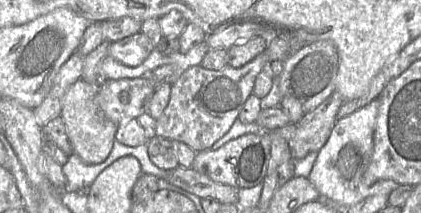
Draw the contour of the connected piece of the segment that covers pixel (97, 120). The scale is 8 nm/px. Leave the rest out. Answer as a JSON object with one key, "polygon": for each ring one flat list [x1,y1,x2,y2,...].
{"polygon":[[78,79,67,90,60,115,73,152,87,164,99,164,108,157,117,131,117,125,104,117,96,103,97,88,97,85]]}

